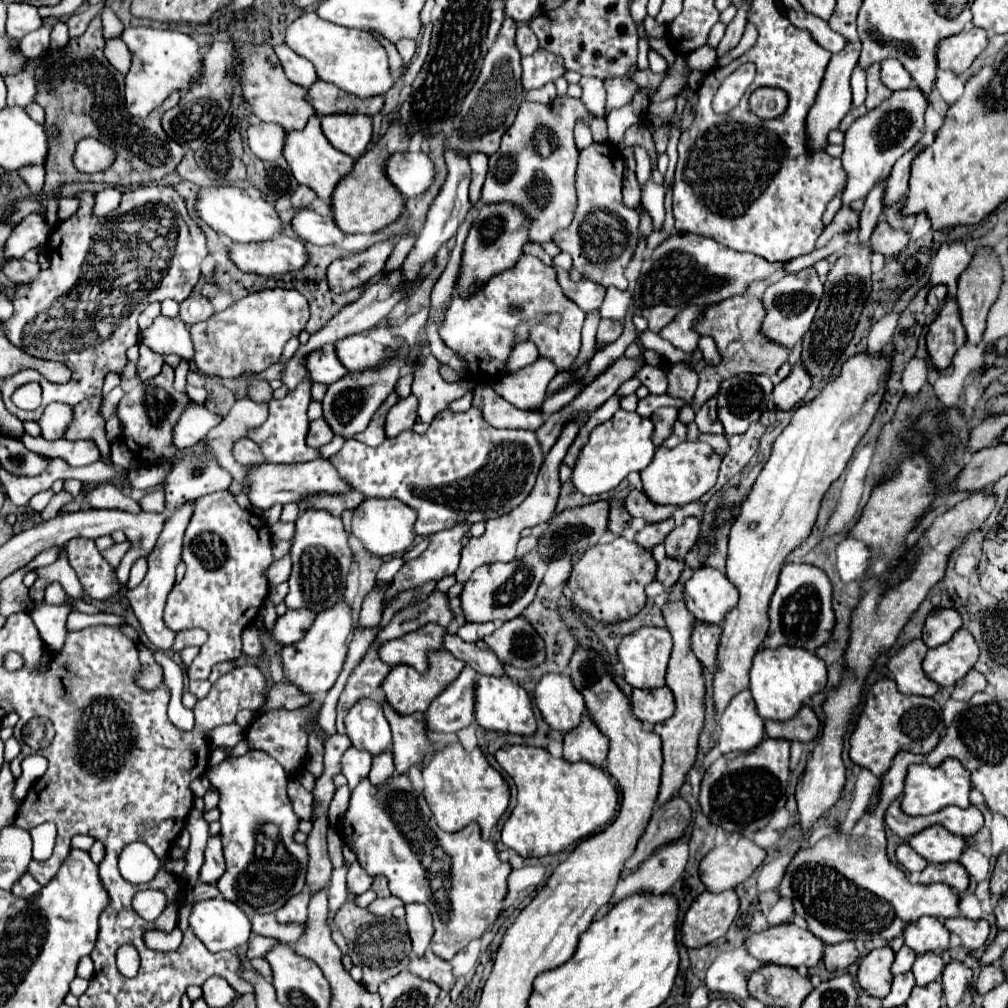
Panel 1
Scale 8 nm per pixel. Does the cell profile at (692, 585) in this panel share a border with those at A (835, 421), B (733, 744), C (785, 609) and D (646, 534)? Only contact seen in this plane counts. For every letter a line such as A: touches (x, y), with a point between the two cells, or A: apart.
A: touches (737, 598)
B: apart
C: apart
D: apart

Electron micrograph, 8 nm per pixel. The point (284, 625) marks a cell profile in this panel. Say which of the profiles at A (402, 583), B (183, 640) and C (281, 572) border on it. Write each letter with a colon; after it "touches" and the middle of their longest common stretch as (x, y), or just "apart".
A: apart
B: apart
C: apart

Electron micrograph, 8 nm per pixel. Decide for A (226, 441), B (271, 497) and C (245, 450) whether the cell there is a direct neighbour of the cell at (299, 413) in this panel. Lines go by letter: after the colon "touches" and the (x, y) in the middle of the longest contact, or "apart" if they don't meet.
A: touches (262, 423)
B: touches (293, 462)
C: touches (258, 446)

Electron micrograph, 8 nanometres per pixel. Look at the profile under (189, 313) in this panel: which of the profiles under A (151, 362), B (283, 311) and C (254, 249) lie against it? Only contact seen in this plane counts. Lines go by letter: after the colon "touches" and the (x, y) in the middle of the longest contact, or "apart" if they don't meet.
A: apart
B: touches (202, 321)
C: apart

